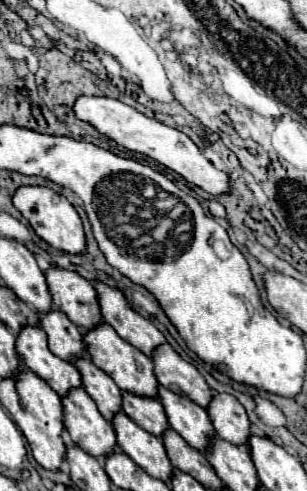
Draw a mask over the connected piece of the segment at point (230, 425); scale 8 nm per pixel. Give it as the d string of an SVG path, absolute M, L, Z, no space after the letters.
M226 393L216 395L208 407L208 415L220 439L240 447L246 445L248 439L252 437L246 409L232 395Z

